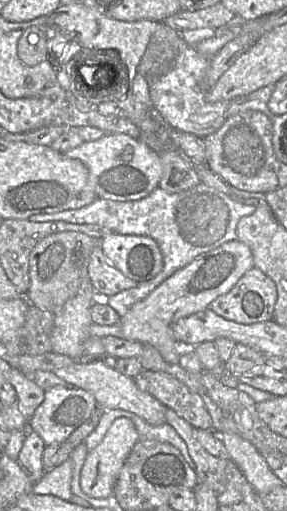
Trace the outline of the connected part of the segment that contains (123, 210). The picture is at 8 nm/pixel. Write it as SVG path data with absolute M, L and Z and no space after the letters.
M205 183L177 193L169 193L158 186L146 197L131 201L96 198L91 204L57 213L36 214L28 218L32 222L64 221L74 224L97 224L120 235L146 236L154 239L162 253L163 268L149 281L134 288L105 298L105 302L123 317L130 307L148 296L163 281L190 264L198 256L225 242L237 239L237 223L240 218L255 212L256 206L246 205L229 195L207 186Z

